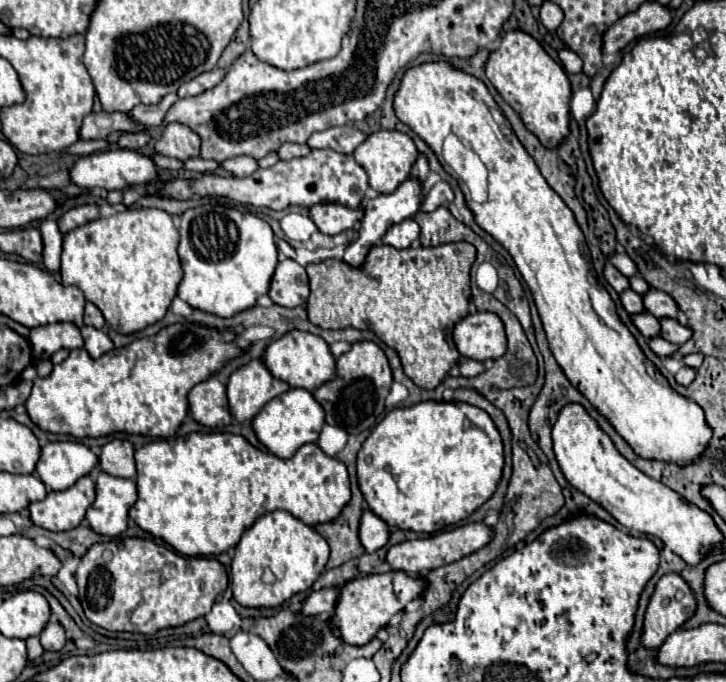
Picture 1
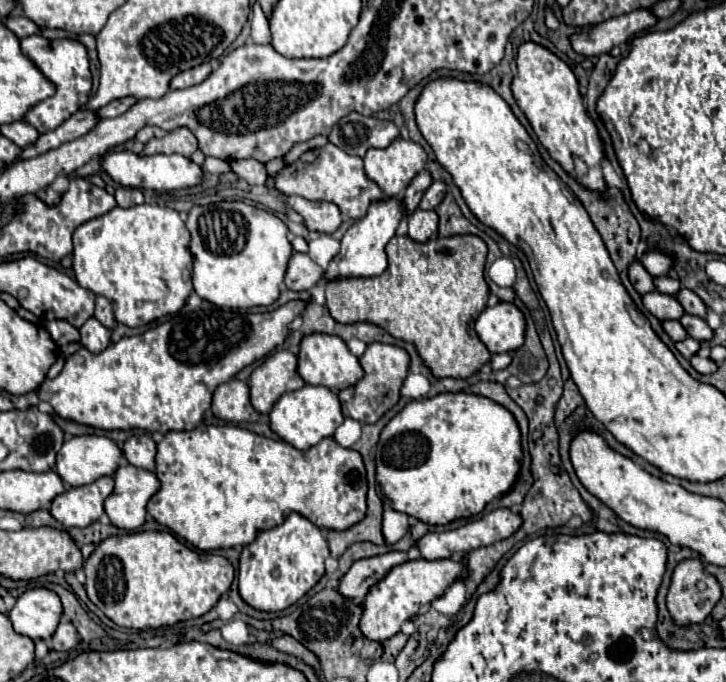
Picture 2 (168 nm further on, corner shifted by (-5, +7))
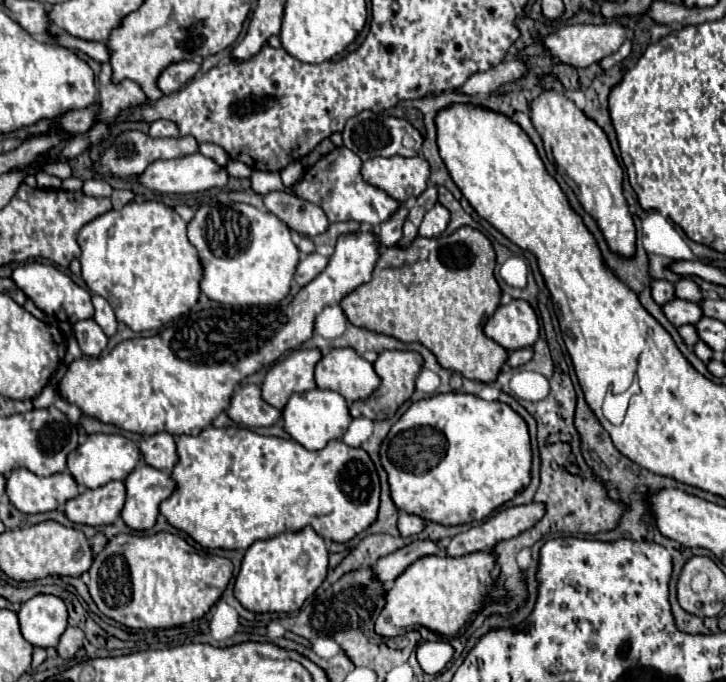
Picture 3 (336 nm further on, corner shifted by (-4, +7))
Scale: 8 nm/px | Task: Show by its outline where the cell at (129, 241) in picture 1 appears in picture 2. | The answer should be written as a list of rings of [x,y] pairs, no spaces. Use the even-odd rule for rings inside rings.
[[[158,204],[112,208],[74,230],[72,268],[76,282],[112,302],[116,322],[130,328],[174,314],[192,292],[190,232],[180,214]]]

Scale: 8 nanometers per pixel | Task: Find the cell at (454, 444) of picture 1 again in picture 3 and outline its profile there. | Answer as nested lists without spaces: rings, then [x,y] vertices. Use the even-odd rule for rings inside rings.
[[[465,392],[437,394],[427,400],[413,402],[393,424],[381,446],[381,464],[389,474],[395,506],[443,526],[479,522],[505,502],[513,500],[531,482],[531,460],[533,454],[527,422],[503,402],[487,402]]]

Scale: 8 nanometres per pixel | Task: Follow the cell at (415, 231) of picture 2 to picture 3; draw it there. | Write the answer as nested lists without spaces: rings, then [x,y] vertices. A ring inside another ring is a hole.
[[[435,204],[435,208],[431,208],[425,214],[425,218],[421,222],[421,228],[419,228],[419,236],[425,236],[425,238],[439,236],[447,228],[449,220],[451,220],[449,210],[443,204]]]

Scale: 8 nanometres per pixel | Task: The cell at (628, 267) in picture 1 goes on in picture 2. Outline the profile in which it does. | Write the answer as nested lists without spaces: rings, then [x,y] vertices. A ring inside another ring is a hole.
[[[646,252],[638,258],[638,262],[652,274],[652,276],[664,276],[670,270],[672,260],[668,256],[662,256],[660,252]]]

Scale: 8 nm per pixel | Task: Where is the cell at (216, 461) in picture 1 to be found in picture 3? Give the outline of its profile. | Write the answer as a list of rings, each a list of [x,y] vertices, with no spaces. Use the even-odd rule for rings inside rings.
[[[229,426],[229,428],[205,428],[201,434],[197,436],[179,436],[177,438],[177,454],[179,454],[179,462],[171,472],[171,478],[177,482],[175,492],[161,504],[161,514],[167,518],[167,522],[189,534],[195,542],[199,542],[203,548],[223,548],[223,550],[247,550],[253,542],[257,540],[267,540],[273,538],[281,532],[299,532],[305,526],[313,526],[313,530],[327,540],[333,542],[349,542],[353,536],[357,536],[359,532],[367,530],[375,520],[377,520],[377,506],[379,506],[379,494],[381,494],[381,482],[379,482],[379,474],[369,458],[369,454],[363,448],[351,448],[347,444],[343,444],[341,440],[331,440],[323,450],[311,452],[307,448],[303,448],[299,442],[295,440],[283,440],[283,438],[275,438],[275,436],[259,436],[247,428],[241,426]]]

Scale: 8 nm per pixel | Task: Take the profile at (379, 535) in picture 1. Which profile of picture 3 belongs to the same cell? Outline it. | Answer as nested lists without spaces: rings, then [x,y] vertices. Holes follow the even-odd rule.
[[[401,512],[399,516],[399,532],[401,536],[415,536],[425,528],[425,520],[417,518],[415,514],[405,514]]]

